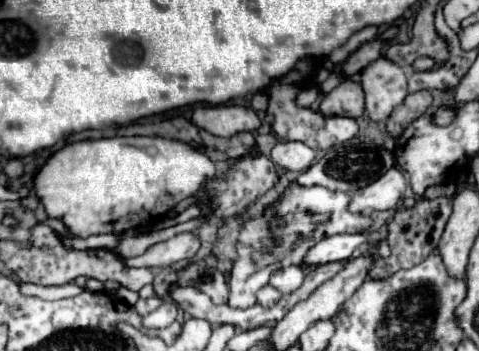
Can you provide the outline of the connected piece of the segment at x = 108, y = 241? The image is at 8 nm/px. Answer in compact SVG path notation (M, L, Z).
M115 233L109 235L91 235L87 239L65 239L65 245L69 247L105 247L105 249L115 249L119 245L121 237Z

